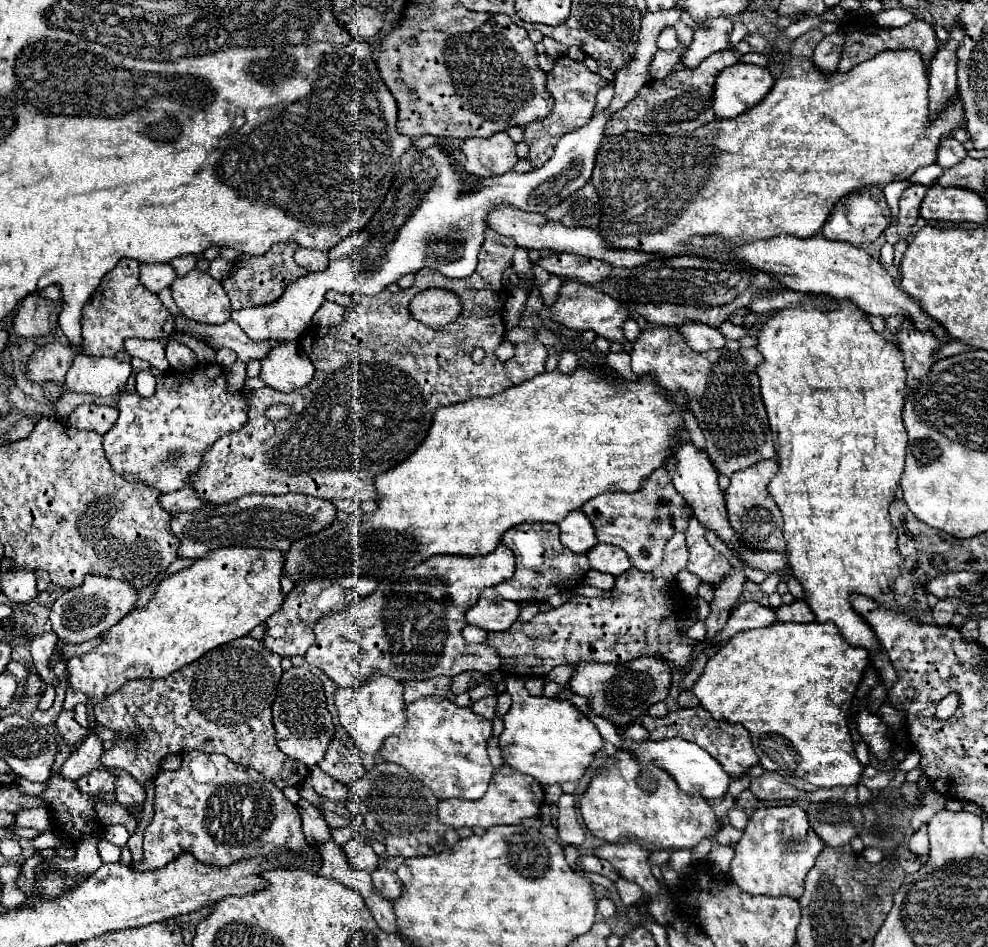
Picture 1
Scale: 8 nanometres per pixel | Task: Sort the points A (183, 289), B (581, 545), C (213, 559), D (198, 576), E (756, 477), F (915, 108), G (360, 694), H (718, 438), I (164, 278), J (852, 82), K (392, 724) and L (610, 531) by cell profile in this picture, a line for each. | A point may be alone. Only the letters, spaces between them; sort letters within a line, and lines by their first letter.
A
B
C D
E
F J
G K
H
I
L

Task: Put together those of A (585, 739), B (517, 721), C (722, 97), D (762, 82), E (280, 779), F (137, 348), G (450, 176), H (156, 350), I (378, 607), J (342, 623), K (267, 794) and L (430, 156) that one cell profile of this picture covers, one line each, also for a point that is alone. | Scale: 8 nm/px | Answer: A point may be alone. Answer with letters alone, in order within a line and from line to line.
A B
C D
E
F H
G L
I J
K

